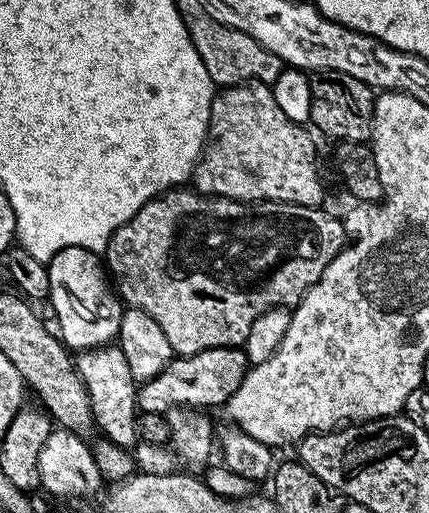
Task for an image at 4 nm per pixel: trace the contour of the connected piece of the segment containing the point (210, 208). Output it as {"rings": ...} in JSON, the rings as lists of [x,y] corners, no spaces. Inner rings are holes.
{"rings":[[[175,187],[154,197],[128,223],[121,225],[110,237],[110,246],[104,254],[105,268],[112,278],[113,288],[118,297],[129,308],[143,309],[160,323],[164,335],[168,335],[168,343],[174,348],[175,354],[187,357],[212,347],[242,347],[248,339],[248,331],[252,331],[252,323],[264,315],[264,311],[279,307],[293,307],[301,301],[302,296],[324,275],[328,263],[336,259],[341,249],[348,244],[348,234],[345,224],[338,221],[330,213],[325,213],[325,208],[313,205],[293,205],[290,201],[233,201],[231,197],[210,197],[207,193],[199,193],[193,187]]]}

